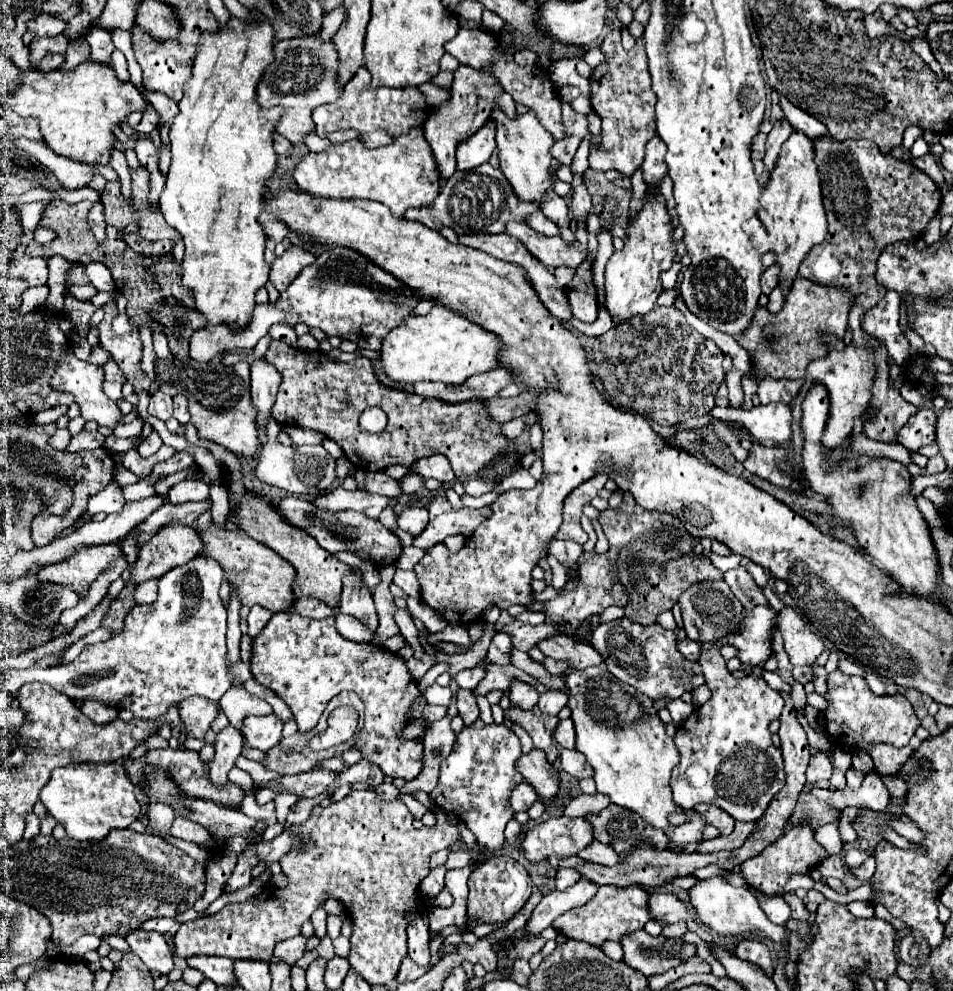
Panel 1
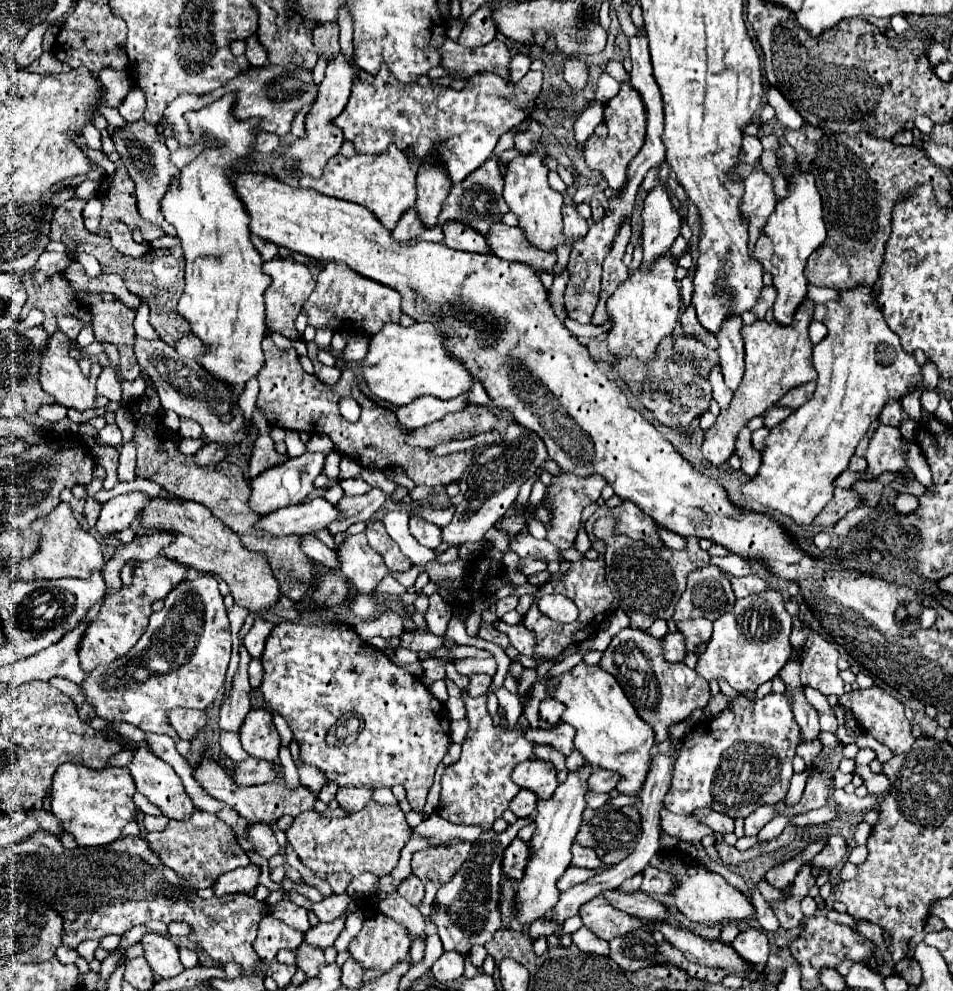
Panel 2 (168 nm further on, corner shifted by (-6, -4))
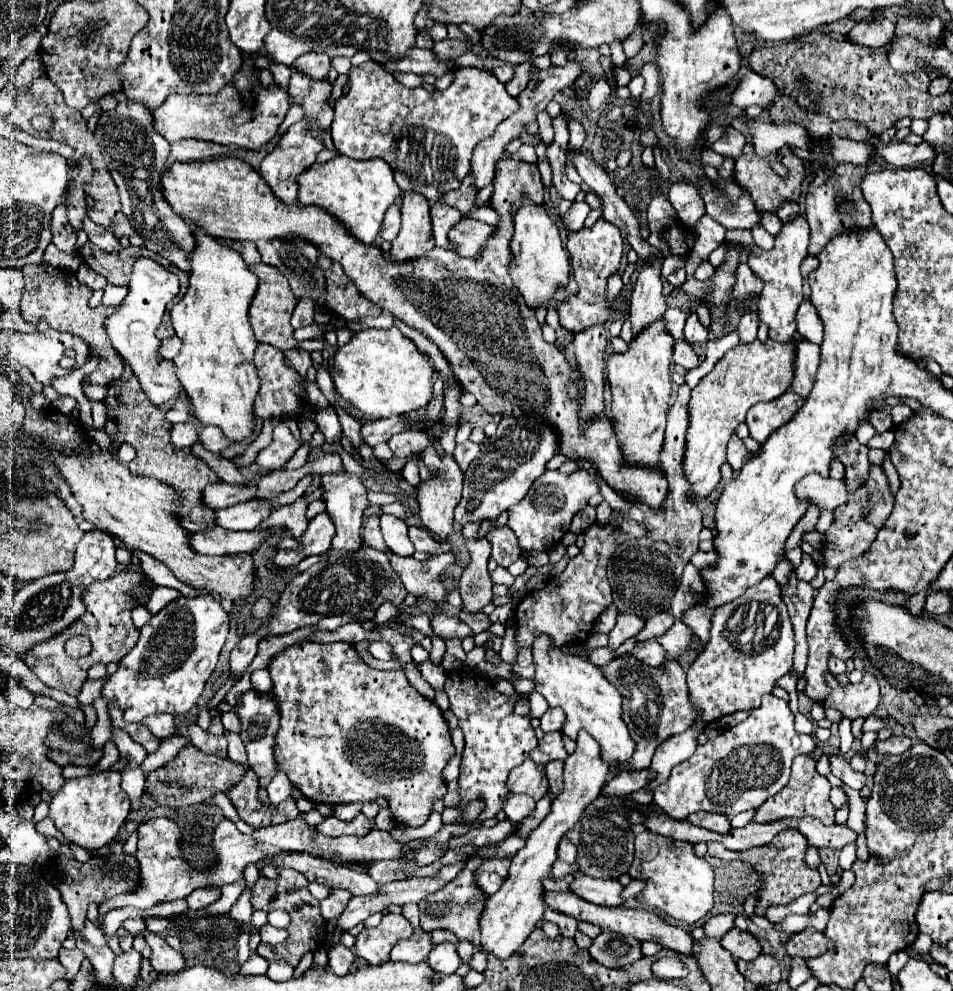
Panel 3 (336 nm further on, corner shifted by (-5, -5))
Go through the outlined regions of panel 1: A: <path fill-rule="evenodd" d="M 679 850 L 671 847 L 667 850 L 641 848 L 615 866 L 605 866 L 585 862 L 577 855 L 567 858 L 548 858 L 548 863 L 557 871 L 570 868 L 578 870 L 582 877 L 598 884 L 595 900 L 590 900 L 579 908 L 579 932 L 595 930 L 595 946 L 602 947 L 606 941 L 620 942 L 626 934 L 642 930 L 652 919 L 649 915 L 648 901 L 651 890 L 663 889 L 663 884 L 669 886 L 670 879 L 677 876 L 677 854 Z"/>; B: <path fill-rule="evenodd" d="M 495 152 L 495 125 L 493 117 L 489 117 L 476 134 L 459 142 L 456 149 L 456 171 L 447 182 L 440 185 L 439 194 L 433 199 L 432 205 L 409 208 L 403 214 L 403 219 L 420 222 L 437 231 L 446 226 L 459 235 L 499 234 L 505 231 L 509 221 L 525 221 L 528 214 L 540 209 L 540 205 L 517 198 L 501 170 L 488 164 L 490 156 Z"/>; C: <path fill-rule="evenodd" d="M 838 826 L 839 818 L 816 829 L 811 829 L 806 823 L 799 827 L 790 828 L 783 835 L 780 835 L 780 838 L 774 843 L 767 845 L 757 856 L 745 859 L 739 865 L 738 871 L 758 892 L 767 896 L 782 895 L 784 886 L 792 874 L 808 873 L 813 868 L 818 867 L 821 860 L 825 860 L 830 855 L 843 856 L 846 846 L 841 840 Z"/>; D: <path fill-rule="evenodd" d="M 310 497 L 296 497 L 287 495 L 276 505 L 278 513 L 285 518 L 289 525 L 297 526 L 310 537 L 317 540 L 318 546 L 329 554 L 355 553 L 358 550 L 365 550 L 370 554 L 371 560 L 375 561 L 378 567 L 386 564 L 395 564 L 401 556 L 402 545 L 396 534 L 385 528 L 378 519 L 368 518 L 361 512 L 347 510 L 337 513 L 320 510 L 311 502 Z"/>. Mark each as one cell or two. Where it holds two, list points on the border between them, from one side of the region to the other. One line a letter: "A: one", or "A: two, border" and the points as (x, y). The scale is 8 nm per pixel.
A: two, border (598, 887), (603, 884), (626, 886), (637, 883), (649, 890)
B: two, border (487, 163), (483, 163), (476, 168), (456, 171)
C: two, border (814, 829), (814, 839), (830, 854)
D: one

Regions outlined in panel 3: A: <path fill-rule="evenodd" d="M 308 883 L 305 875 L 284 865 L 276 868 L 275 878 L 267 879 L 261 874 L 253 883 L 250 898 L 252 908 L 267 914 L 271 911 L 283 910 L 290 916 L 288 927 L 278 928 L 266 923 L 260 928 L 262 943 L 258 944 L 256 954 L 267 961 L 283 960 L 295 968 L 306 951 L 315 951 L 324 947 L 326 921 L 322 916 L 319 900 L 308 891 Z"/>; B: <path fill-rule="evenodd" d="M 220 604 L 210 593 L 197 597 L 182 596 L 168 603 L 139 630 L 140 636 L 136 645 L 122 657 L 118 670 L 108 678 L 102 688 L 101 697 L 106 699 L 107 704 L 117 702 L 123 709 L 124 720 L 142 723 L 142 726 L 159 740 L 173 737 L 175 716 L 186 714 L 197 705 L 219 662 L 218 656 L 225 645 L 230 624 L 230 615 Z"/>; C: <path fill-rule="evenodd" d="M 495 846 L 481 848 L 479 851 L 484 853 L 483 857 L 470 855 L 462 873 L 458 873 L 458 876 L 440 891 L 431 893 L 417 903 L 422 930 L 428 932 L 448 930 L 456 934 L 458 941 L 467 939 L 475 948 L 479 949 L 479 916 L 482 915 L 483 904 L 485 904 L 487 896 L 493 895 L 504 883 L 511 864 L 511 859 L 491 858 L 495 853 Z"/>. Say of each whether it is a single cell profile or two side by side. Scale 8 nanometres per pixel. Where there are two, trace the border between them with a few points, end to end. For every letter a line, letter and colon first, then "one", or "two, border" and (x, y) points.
A: two, border (285, 927), (287, 936), (283, 941), (273, 944), (262, 943)
B: two, border (174, 716), (168, 712), (157, 712), (147, 714), (139, 722)
C: two, border (490, 858), (488, 857), (473, 872), (473, 881), (486, 896)

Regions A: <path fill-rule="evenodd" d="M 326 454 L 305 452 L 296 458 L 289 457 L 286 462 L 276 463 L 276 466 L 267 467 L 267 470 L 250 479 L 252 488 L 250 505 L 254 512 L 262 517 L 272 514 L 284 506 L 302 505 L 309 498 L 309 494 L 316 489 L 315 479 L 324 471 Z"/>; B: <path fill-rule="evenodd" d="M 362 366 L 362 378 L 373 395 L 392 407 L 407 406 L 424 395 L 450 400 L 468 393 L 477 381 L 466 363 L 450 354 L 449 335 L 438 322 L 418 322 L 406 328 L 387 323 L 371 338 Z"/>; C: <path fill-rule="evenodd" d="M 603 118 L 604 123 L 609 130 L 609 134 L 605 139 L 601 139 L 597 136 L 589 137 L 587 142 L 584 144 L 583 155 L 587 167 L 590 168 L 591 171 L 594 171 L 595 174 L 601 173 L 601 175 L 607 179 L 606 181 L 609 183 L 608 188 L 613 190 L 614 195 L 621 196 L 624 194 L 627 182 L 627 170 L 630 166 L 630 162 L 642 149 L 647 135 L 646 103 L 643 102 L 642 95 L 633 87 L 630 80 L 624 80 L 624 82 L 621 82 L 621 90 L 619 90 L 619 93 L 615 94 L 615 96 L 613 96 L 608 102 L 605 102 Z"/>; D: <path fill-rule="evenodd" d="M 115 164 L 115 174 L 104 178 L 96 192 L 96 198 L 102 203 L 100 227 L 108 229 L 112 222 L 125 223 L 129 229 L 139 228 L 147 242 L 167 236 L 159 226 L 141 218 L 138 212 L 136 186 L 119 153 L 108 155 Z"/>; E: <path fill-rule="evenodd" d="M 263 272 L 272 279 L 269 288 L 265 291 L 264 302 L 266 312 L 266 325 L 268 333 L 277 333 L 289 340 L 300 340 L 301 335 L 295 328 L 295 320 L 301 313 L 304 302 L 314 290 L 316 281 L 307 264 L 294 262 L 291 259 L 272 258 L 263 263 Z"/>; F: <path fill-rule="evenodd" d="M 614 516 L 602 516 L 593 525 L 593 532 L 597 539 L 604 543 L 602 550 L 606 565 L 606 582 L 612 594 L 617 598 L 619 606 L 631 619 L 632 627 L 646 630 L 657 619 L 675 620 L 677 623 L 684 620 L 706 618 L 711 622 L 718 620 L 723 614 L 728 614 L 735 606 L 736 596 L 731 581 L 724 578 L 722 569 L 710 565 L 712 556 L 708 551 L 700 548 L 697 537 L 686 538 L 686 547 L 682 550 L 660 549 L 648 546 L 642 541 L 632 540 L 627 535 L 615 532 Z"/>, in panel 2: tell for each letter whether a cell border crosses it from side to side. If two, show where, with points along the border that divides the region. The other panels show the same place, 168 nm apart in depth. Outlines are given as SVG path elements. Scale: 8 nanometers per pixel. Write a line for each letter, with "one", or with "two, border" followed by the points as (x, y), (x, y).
A: one
B: one
C: one
D: one
E: one
F: two, border (709, 565), (696, 569), (686, 578), (685, 588), (673, 608), (673, 617)

